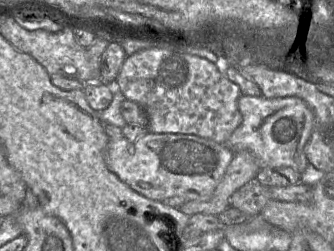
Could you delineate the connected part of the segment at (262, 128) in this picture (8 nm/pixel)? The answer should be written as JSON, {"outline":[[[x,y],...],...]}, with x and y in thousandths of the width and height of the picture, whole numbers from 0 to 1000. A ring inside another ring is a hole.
{"outline":[[[722,375],[710,414],[725,486],[692,534],[677,578],[695,602],[751,606],[778,669],[871,665],[904,693],[925,653],[910,582],[940,502],[940,450],[916,406],[892,386],[793,390],[784,378]]]}

